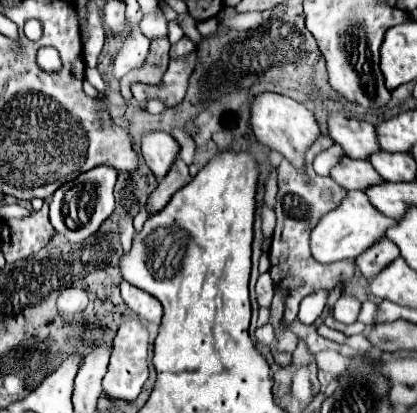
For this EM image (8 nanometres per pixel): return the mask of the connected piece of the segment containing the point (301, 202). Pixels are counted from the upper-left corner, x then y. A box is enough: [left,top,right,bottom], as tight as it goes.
[269,134,355,323]

